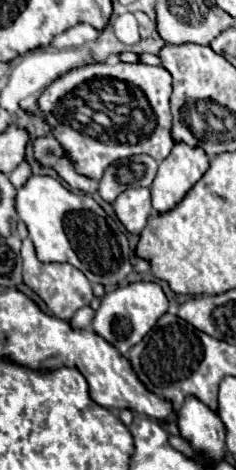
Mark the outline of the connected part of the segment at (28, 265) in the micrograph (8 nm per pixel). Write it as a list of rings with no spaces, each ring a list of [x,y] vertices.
[[[29,238],[23,240],[21,258],[23,258],[25,286],[31,288],[47,304],[47,308],[53,312],[53,316],[57,316],[61,320],[69,320],[79,308],[87,306],[93,300],[94,294],[91,290],[91,284],[82,272],[69,264],[43,264],[43,262],[39,262],[35,256],[35,246]]]

